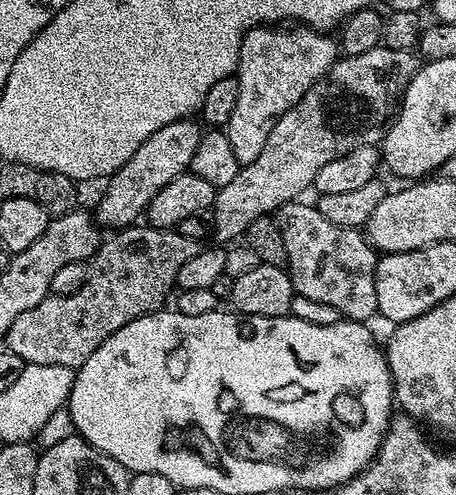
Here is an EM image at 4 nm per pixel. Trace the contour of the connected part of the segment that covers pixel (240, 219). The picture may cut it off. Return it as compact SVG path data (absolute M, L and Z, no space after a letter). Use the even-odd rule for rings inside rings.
M386 47L369 50L367 54L357 56L344 56L337 59L332 69L270 130L270 138L266 138L266 146L258 153L254 162L243 165L240 173L231 180L227 186L219 188L216 194L216 203L211 209L210 216L216 219L216 236L220 240L236 242L243 237L250 226L250 222L258 222L258 218L272 216L279 213L283 204L299 201L304 191L312 188L314 178L318 178L318 170L334 162L334 158L342 158L342 154L350 154L358 150L358 146L379 145L388 131L389 124L396 118L400 111L400 103L406 94L406 88L414 78L418 67L418 56L415 51L390 50Z

